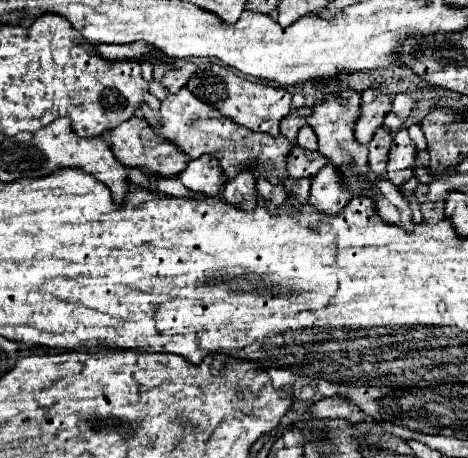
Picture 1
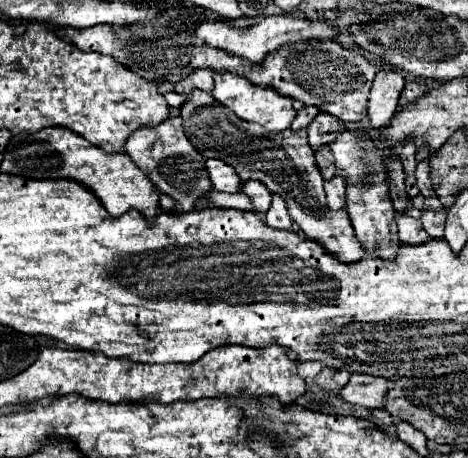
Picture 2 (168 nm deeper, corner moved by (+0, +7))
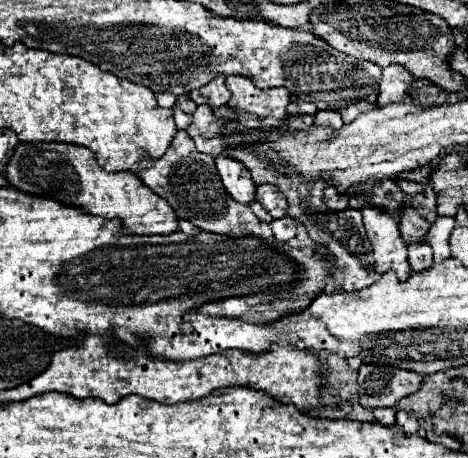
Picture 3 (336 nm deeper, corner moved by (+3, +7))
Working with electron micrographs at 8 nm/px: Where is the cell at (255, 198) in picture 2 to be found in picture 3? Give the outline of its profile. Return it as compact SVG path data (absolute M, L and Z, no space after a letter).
M270 183L258 185L256 199L262 203L262 207L264 207L274 219L286 217L288 201L286 201L286 197L280 193L280 189L278 189L276 185L270 185Z

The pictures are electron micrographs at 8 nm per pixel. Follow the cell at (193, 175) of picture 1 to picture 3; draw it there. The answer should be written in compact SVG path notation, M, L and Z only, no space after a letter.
M218 155L216 167L218 167L218 173L222 177L226 191L238 203L248 205L248 203L256 201L256 183L252 181L252 175L248 173L248 169L244 169L244 165L240 165L240 161L230 159L226 155Z

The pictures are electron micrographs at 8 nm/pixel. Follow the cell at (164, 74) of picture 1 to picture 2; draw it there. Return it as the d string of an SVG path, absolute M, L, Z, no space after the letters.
M195 69L175 85L175 91L189 95L195 87L203 89L203 91L209 91L211 85L213 85L213 71L211 69Z

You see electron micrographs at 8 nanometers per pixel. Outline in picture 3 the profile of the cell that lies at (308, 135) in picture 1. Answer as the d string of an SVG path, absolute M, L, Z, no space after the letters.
M318 111L314 123L316 125L332 125L334 129L338 129L342 125L342 117L336 111Z

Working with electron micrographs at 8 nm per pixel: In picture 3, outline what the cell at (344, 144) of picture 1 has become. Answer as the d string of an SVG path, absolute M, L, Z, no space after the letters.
M362 209L362 215L374 251L374 269L378 273L394 271L400 281L406 281L412 275L412 269L396 219L388 217L388 213L380 213L380 209Z

